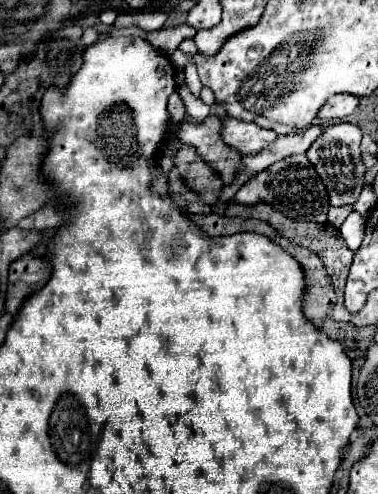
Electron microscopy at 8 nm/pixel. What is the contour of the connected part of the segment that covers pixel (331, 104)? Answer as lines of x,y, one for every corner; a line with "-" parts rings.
334,94
326,100
326,104
318,110
318,118
322,120
338,120
350,116
358,106
358,98
350,94

